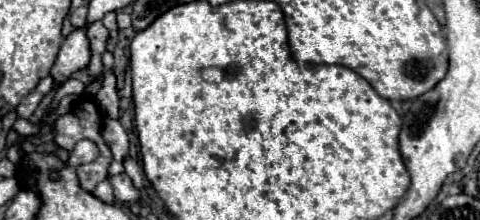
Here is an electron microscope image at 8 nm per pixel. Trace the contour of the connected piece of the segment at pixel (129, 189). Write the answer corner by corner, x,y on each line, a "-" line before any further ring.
125,173
109,177
109,181
115,189
115,199
117,201
137,201
137,199
141,199
141,191
131,183
131,179

